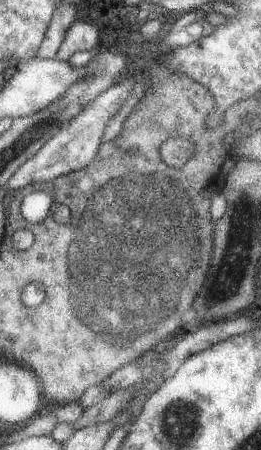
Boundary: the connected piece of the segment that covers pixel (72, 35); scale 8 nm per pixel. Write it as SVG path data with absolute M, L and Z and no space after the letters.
M74 18L63 35L63 40L55 52L55 58L68 60L72 54L93 48L95 44L98 44L98 34L99 24L97 22Z

